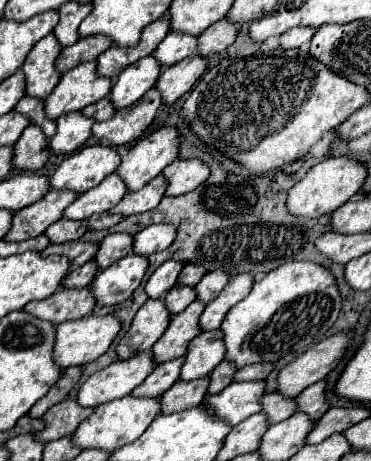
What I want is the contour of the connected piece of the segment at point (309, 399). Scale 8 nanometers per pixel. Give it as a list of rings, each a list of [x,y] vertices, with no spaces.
[[[325,381],[315,383],[307,387],[303,393],[299,393],[295,397],[295,405],[299,413],[307,413],[313,421],[317,421],[329,409],[327,399],[325,399]]]

